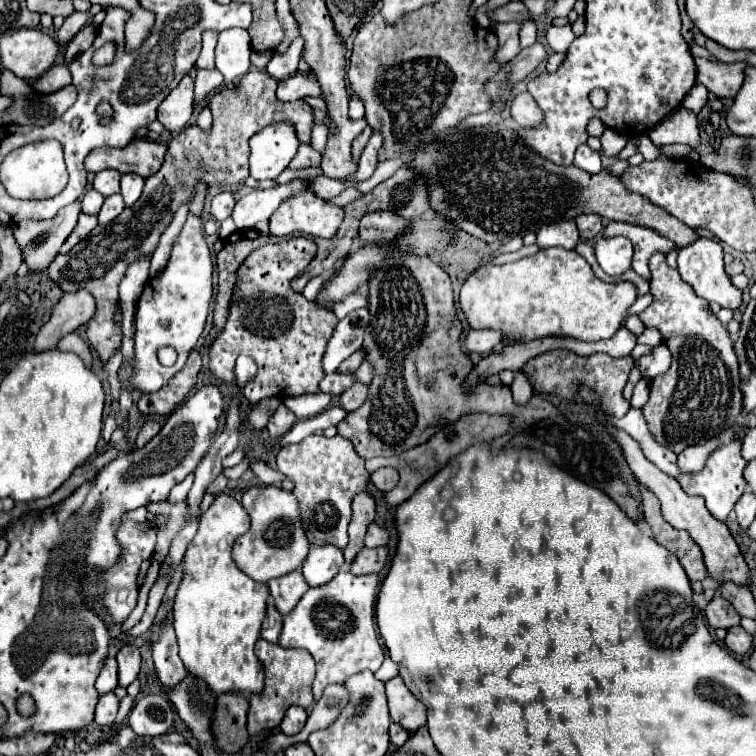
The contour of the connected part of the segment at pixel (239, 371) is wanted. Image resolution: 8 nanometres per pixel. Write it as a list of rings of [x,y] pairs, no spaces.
[[[240,356],[240,358],[236,360],[236,378],[238,378],[240,386],[242,386],[246,380],[254,378],[254,376],[256,376],[256,362],[254,362],[252,358],[248,358],[248,356]]]

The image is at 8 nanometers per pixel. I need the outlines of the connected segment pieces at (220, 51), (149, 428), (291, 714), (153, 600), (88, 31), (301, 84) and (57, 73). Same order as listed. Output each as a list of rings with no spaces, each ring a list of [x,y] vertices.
[[[242,28],[224,30],[218,36],[216,46],[216,68],[224,74],[226,86],[234,86],[250,68],[250,36]]]
[[[150,418],[142,428],[140,428],[140,432],[138,432],[138,438],[136,438],[136,446],[138,448],[142,448],[152,436],[156,436],[160,432],[160,424],[158,424],[158,420],[154,420],[154,418]]]
[[[290,706],[286,710],[286,716],[284,716],[282,724],[280,724],[280,730],[284,734],[296,734],[296,732],[300,732],[304,728],[306,718],[308,718],[308,714],[306,714],[306,710],[302,706]]]
[[[159,575],[156,583],[149,592],[147,606],[142,616],[142,619],[138,624],[136,624],[136,626],[130,629],[130,632],[126,633],[128,636],[134,638],[141,636],[151,628],[159,610],[159,607],[163,601],[168,582],[169,581],[167,577]]]
[[[84,26],[84,28],[70,40],[70,44],[68,44],[68,48],[66,48],[66,60],[72,62],[80,52],[84,52],[86,48],[90,48],[92,42],[94,42],[94,38],[96,38],[94,26]]]
[[[298,72],[296,76],[288,76],[288,80],[278,82],[278,98],[282,102],[294,102],[304,96],[320,96],[320,86],[316,78]]]
[[[54,64],[48,72],[44,72],[34,84],[34,92],[38,94],[52,94],[64,86],[68,86],[72,82],[72,76],[68,72],[68,66],[66,64]]]

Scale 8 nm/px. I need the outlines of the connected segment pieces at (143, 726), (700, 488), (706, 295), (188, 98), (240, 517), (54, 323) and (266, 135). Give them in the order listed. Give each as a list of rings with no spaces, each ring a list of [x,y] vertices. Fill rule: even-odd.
[[[148,694],[136,700],[128,718],[128,726],[138,736],[160,736],[170,730],[172,718],[172,702],[164,694]]]
[[[734,440],[734,442],[714,450],[710,454],[706,466],[702,468],[702,472],[698,472],[698,474],[680,474],[678,472],[676,480],[688,494],[702,496],[706,500],[706,508],[710,510],[710,514],[716,520],[724,522],[728,518],[730,510],[734,508],[734,504],[738,502],[738,498],[744,494],[744,488],[746,488],[746,480],[742,476],[744,468],[746,468],[746,460],[740,456],[740,440]]]
[[[696,238],[692,244],[678,248],[678,272],[684,282],[688,282],[698,296],[702,296],[708,302],[718,302],[722,308],[736,310],[742,304],[742,290],[734,288],[728,274],[724,272],[724,260],[722,260],[722,246],[714,238]]]
[[[184,76],[176,90],[170,92],[168,98],[158,108],[158,122],[168,132],[180,132],[190,116],[192,116],[192,104],[194,104],[194,82],[190,76]]]
[[[218,494],[212,502],[212,506],[202,514],[198,522],[198,532],[194,540],[190,542],[186,556],[184,556],[184,576],[178,586],[176,598],[174,598],[174,630],[180,646],[180,658],[186,666],[186,670],[202,680],[216,696],[224,692],[242,692],[242,694],[260,694],[262,692],[262,664],[254,656],[254,644],[260,638],[260,626],[266,614],[266,598],[268,588],[266,584],[254,582],[250,576],[246,576],[232,560],[232,544],[234,540],[244,534],[250,528],[250,518],[242,504],[228,496]]]
[[[64,292],[60,302],[54,306],[52,318],[40,328],[34,350],[42,352],[56,348],[56,342],[62,336],[74,332],[78,326],[86,324],[94,316],[94,310],[96,302],[92,300],[90,292]]]
[[[272,124],[250,140],[250,176],[254,180],[278,178],[296,156],[300,142],[292,124]]]

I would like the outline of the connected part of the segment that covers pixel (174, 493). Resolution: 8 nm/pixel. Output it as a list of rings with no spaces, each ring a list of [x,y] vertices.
[[[194,472],[190,473],[181,483],[172,488],[167,500],[170,502],[184,501],[194,482]]]

